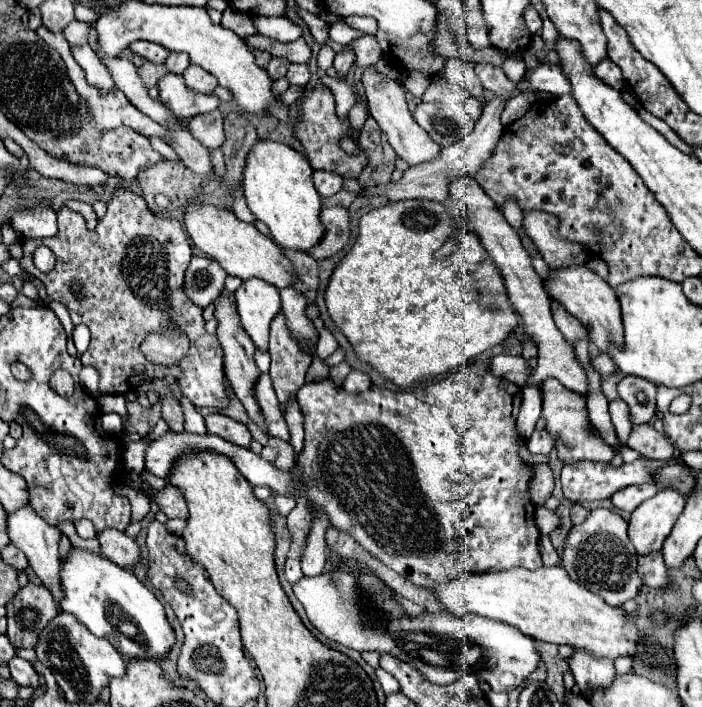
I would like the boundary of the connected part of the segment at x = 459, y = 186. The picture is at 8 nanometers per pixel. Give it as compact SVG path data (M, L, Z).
M460 176L460 180L452 180L448 184L448 190L450 190L448 192L448 206L450 208L464 208L464 214L466 214L472 230L478 234L482 246L496 260L496 264L502 272L502 278L504 278L504 284L506 284L506 290L508 290L508 298L512 302L516 314L522 320L520 326L524 328L524 334L538 348L538 366L532 370L528 386L540 384L546 378L556 378L566 388L580 392L580 394L588 394L588 374L586 374L584 366L578 362L574 346L568 344L564 340L564 336L560 336L560 330L556 328L556 324L552 320L550 296L546 294L544 282L536 274L532 260L530 260L528 252L524 250L524 244L522 244L518 232L506 222L502 210L496 208L494 200L484 194L484 190L478 186L478 182L468 180L466 176Z

